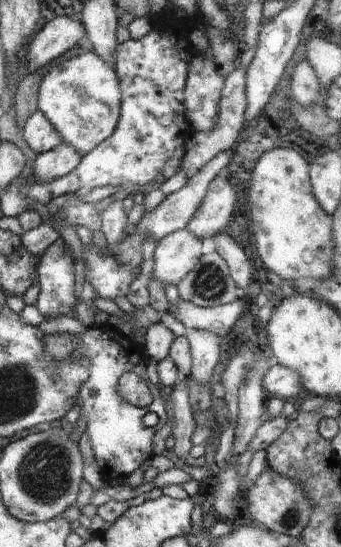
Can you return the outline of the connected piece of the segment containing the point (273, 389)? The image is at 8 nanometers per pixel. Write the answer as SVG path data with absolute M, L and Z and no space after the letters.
M280 364L268 368L262 377L261 388L272 397L289 401L304 391L298 383L298 375Z

